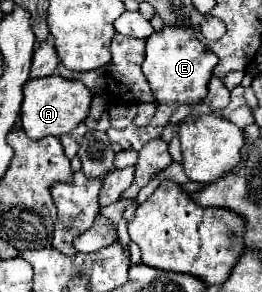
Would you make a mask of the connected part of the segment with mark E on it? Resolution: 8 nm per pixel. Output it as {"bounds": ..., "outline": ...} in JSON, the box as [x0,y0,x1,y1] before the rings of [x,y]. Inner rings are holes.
{"bounds":[142,26,218,104],"outline":[[[166,26],[162,32],[154,32],[146,40],[146,60],[142,70],[158,104],[198,104],[208,94],[208,82],[216,62],[218,58],[214,58],[214,54],[210,54],[210,50],[206,50],[198,38],[194,38],[194,30]]]}

